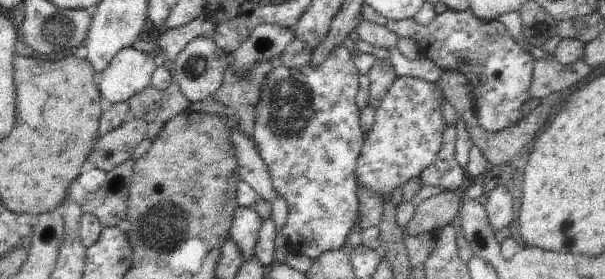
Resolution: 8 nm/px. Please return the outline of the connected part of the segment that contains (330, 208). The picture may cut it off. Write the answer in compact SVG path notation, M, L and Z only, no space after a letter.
M342 44L327 56L318 69L310 64L300 70L289 69L284 65L274 69L267 76L255 108L252 142L256 142L255 148L268 167L276 191L290 208L281 233L296 253L312 260L323 252L345 246L356 224L359 200L355 172L365 140L365 134L360 129L360 110L356 106L359 76L351 51Z

